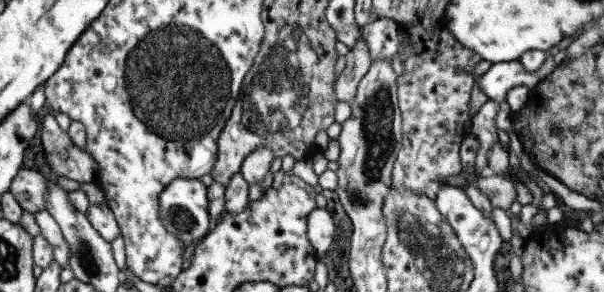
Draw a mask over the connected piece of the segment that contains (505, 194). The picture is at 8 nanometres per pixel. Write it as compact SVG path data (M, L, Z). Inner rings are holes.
M486 172L482 176L476 176L474 185L488 197L492 207L498 207L504 211L516 201L512 177Z

